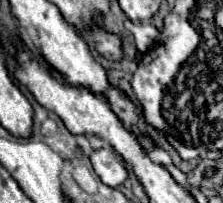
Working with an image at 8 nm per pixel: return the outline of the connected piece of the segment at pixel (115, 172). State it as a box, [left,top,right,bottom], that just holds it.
[90,149,128,187]

